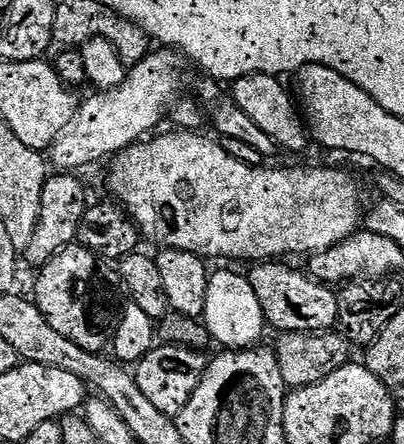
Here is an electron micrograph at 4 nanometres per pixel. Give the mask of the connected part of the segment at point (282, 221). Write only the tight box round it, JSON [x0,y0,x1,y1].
[109,129,362,261]

